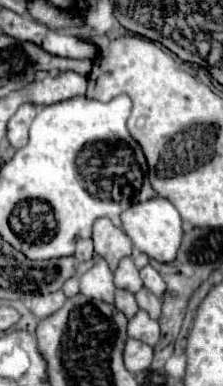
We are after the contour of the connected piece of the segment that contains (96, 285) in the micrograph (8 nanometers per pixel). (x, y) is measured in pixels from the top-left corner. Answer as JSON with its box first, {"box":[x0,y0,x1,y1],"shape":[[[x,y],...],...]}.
{"box":[81,260,115,304],"shape":[[[99,260],[91,270],[87,270],[81,276],[81,294],[87,298],[95,298],[95,300],[113,304],[115,284],[113,284],[113,272],[109,270],[107,262]]]}

